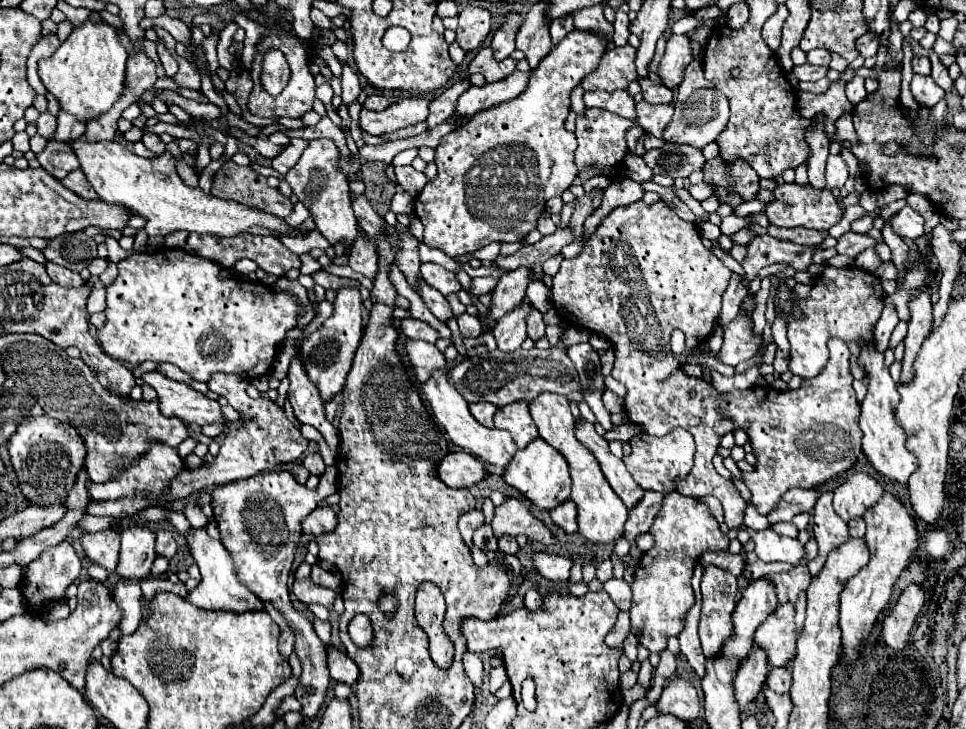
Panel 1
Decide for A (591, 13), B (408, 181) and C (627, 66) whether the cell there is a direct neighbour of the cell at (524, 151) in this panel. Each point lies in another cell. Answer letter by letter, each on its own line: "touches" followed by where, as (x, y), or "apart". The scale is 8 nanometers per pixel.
A: touches (594, 32)
B: touches (421, 188)
C: touches (597, 66)

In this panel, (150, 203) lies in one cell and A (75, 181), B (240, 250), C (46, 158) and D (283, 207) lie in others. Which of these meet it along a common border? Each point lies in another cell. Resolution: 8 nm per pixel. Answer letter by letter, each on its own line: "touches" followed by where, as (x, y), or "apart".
A: touches (90, 183)
B: touches (218, 236)
C: touches (75, 154)
D: touches (247, 205)

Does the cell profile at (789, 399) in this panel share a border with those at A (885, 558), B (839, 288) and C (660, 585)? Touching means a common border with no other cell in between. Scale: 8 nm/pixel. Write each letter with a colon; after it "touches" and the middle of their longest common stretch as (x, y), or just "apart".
A: apart
B: touches (828, 357)
C: touches (683, 494)

